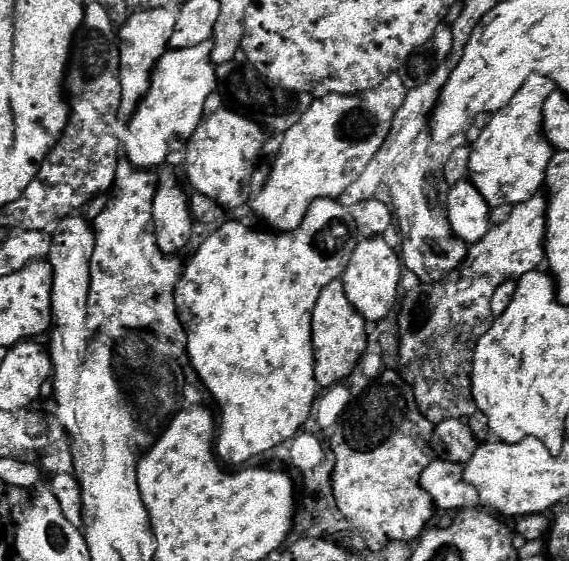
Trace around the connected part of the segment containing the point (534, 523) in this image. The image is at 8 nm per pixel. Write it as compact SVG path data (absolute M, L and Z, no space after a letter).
M527 515L517 523L517 533L521 533L527 541L541 537L541 531L545 527L545 517L543 515Z

